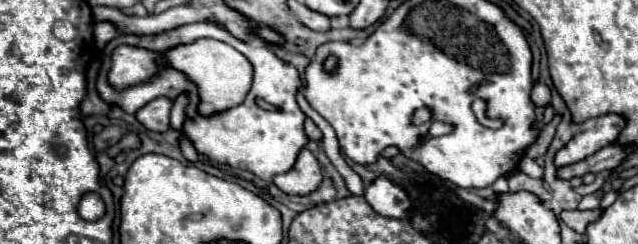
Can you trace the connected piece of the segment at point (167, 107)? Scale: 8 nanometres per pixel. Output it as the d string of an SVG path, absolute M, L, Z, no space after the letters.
M157 97L145 107L141 107L135 117L151 131L167 131L169 129L169 113L171 113L173 101L169 97Z

